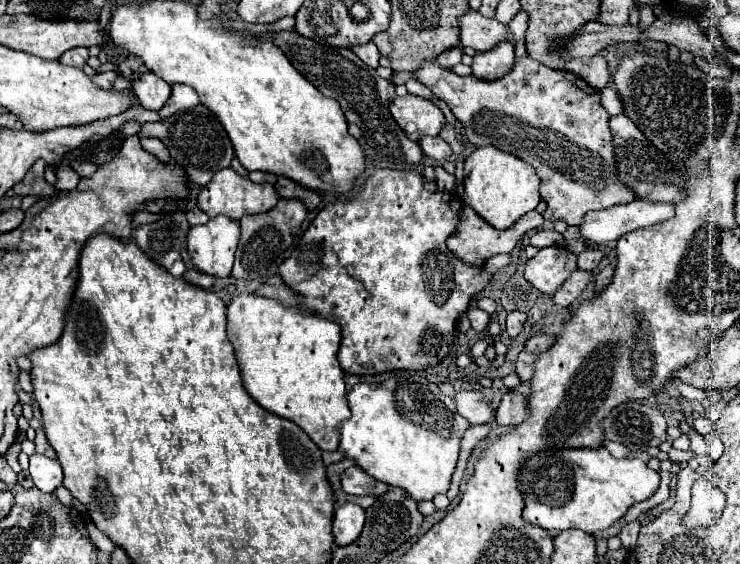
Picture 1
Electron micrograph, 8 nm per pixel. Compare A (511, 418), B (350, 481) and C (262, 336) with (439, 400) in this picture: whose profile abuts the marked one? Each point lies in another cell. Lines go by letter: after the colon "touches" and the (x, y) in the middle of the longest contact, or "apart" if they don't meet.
A: apart
B: touches (370, 475)
C: touches (344, 421)

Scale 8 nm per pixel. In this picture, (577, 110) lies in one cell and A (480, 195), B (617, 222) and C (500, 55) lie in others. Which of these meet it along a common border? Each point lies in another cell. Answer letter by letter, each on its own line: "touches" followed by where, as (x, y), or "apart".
A: touches (521, 159)
B: touches (604, 209)
C: touches (495, 79)

